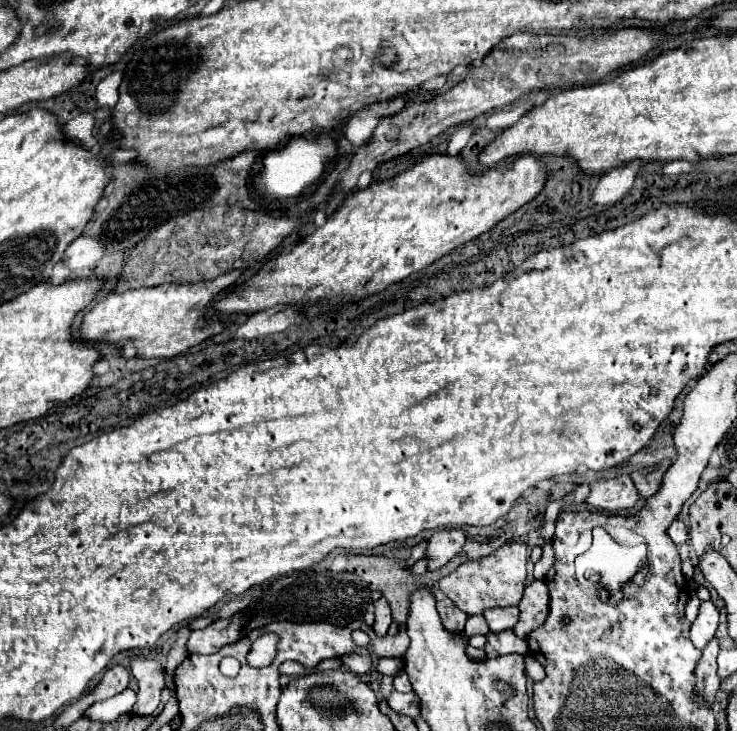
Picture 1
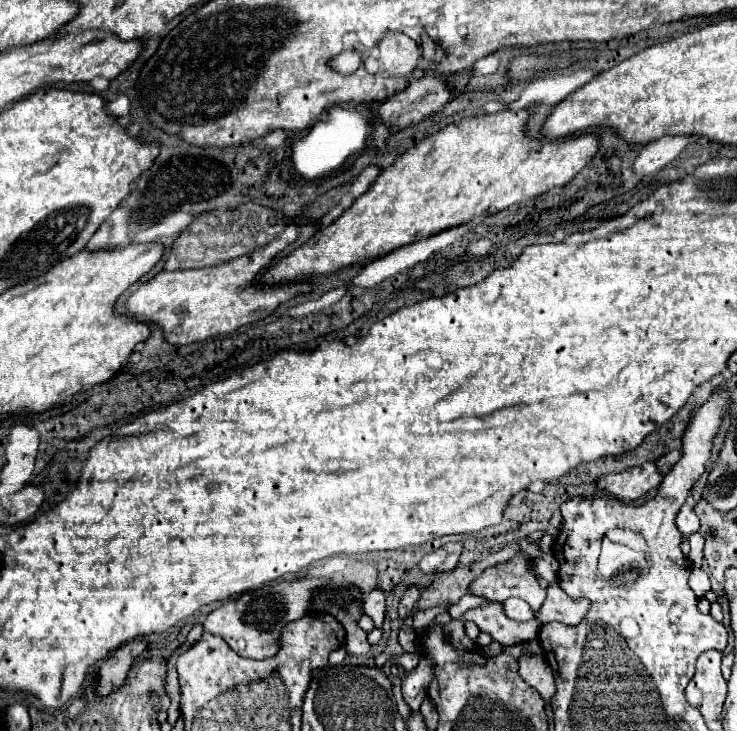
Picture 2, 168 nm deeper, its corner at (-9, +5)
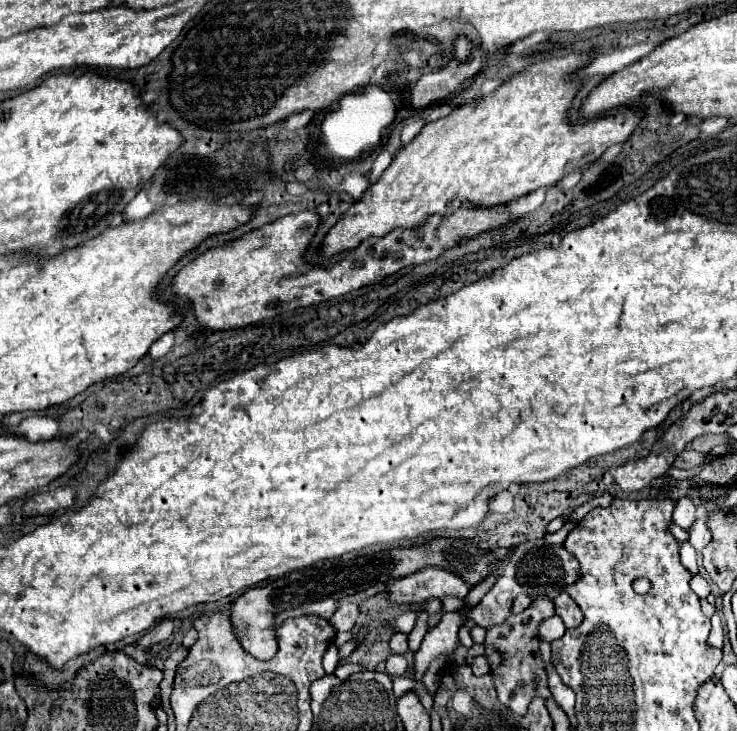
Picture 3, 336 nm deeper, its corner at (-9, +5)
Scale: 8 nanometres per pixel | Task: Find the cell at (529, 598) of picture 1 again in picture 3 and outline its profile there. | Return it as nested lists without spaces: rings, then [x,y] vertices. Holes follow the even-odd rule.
[[[561,590],[561,592],[553,598],[553,604],[555,604],[557,616],[565,622],[567,628],[575,628],[575,626],[581,624],[583,612],[581,612],[581,608],[575,604],[575,600],[571,600],[571,596],[567,596],[567,592]]]

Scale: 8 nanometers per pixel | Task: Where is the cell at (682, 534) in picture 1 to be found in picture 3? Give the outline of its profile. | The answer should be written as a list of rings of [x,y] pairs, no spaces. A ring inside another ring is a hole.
[[[679,498],[673,510],[673,522],[683,530],[689,530],[695,522],[695,506],[689,498]]]

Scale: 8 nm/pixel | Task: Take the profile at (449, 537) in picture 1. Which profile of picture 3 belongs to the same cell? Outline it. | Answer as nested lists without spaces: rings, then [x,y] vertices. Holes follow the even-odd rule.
[[[427,566],[411,576],[397,580],[397,586],[391,586],[387,590],[393,596],[391,600],[395,606],[405,606],[427,598],[443,598],[447,594],[465,598],[469,586],[463,584],[463,580],[453,570]]]

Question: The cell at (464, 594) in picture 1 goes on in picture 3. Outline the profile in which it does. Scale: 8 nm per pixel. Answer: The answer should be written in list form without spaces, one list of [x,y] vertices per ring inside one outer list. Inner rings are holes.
[[[535,594],[535,596],[531,596],[531,604],[527,610],[523,610],[521,614],[509,616],[509,620],[501,626],[487,630],[485,656],[489,658],[491,674],[495,676],[495,688],[497,688],[499,702],[517,714],[527,712],[527,704],[531,702],[533,696],[543,696],[543,698],[551,696],[551,692],[547,688],[545,666],[543,666],[543,660],[539,654],[537,626],[541,620],[545,620],[553,614],[555,614],[553,602],[545,594]]]

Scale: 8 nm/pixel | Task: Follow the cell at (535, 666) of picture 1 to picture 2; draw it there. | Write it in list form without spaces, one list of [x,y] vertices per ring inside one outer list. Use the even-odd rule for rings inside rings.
[[[525,654],[519,658],[519,674],[541,694],[541,698],[551,704],[551,696],[555,694],[553,672],[543,654]]]

